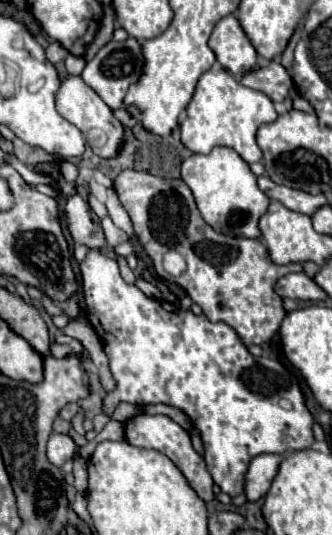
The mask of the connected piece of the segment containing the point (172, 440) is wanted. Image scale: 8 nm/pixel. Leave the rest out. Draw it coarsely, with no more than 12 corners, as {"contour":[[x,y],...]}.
{"contour":[[135,415],[125,439],[165,453],[203,501],[213,479],[189,433],[163,415]]}

